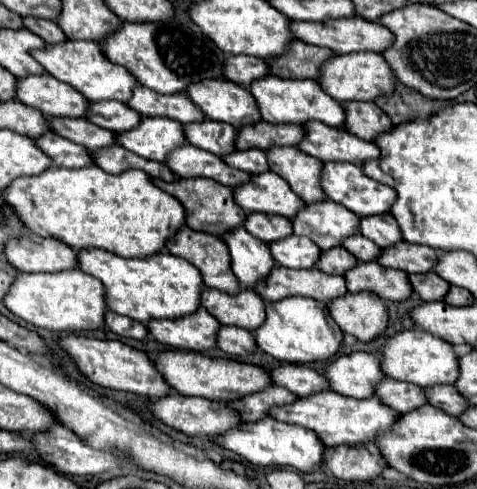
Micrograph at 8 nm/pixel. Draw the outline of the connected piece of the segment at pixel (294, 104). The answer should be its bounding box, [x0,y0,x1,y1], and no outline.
[250,76,346,128]

